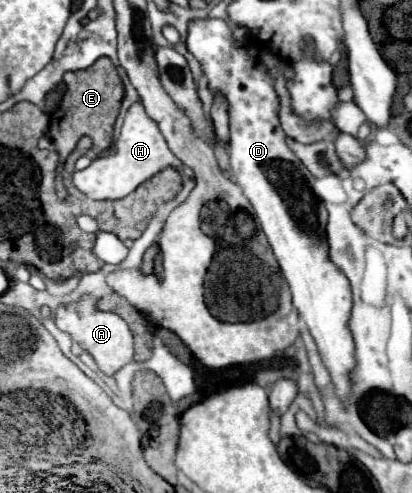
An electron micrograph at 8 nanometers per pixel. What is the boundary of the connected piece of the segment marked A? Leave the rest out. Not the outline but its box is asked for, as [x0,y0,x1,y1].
[55,295,133,375]

